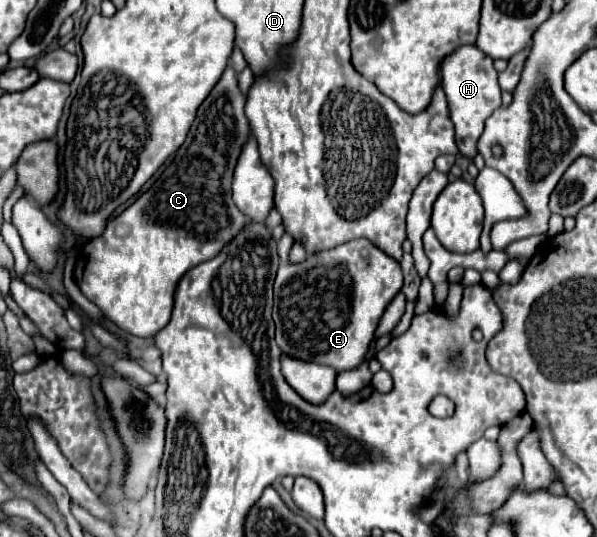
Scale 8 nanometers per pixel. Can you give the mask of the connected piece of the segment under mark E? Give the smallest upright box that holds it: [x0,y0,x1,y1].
[274,239,400,371]

